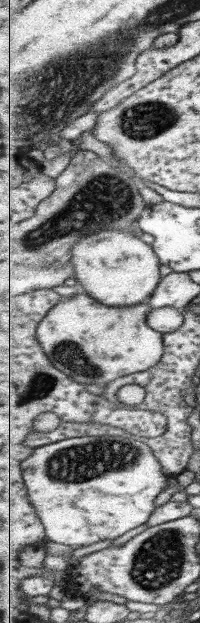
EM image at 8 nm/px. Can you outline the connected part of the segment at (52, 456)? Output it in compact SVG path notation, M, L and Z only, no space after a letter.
M84 436L56 441L35 448L34 455L22 461L23 478L30 490L30 500L46 528L48 540L72 547L89 546L119 538L145 524L155 512L157 496L169 486L172 475L163 473L155 452L134 436Z

